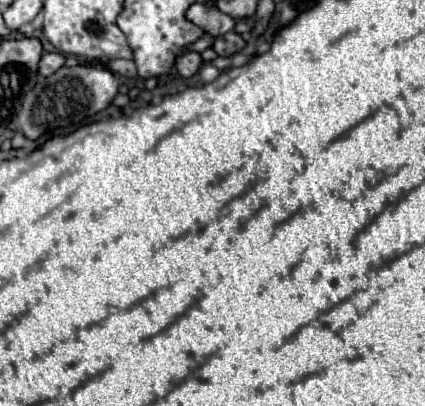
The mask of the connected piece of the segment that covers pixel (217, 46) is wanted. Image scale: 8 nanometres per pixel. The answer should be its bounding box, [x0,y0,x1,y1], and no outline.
[213,32,245,56]

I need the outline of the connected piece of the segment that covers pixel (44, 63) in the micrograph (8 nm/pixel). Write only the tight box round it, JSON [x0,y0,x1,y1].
[39,52,65,76]

